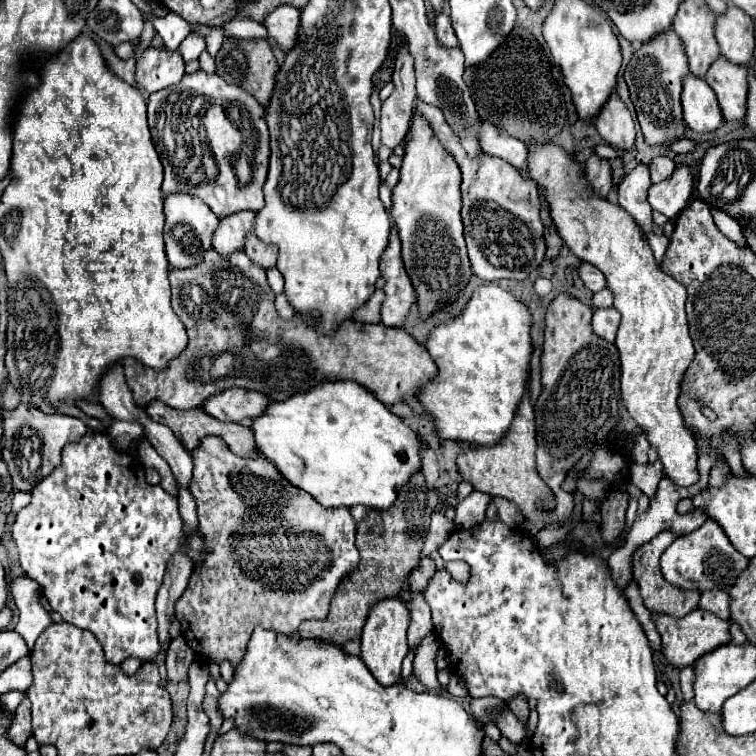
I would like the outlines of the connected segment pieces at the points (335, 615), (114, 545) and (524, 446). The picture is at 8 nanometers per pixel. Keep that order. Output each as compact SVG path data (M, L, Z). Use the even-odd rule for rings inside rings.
M415 473L409 483L397 493L397 501L393 507L385 511L369 509L365 519L357 525L357 549L361 553L359 567L349 573L337 587L329 615L325 621L303 621L299 625L301 637L317 637L327 639L335 645L343 645L347 641L361 637L361 627L369 615L369 607L387 597L399 597L399 591L409 577L411 569L417 567L421 559L421 543L425 531L429 529L431 513L437 509L437 495L429 491L425 485L423 473Z
M89 429L85 433L85 437L81 437L79 441L73 441L73 443L65 445L61 465L55 467L55 471L51 475L41 479L41 483L37 483L31 493L33 493L31 503L17 513L17 519L11 527L11 539L15 541L15 547L19 551L19 561L21 561L21 567L25 571L25 575L31 577L33 581L37 581L43 597L49 601L51 609L63 617L63 621L69 621L71 625L77 625L81 629L89 629L97 637L97 641L103 645L105 659L109 663L119 665L127 657L137 657L141 661L153 661L155 655L159 653L157 619L155 619L155 595L157 595L157 587L161 587L161 579L163 579L167 561L179 551L181 537L183 537L183 527L185 527L183 519L179 515L177 497L171 497L159 485L149 485L145 481L145 469L141 467L141 463L137 459L133 459L129 453L119 453L113 447L113 443L109 441L107 433L95 431L95 429Z
M525 391L523 399L519 401L519 407L515 411L515 417L511 421L511 427L507 433L501 437L501 443L495 445L483 445L483 447L473 447L465 453L457 455L457 467L459 473L467 483L471 483L477 491L491 493L497 497L505 497L521 511L525 511L527 519L537 519L541 515L547 515L547 511L537 511L537 499L545 495L545 491L551 491L545 481L537 475L535 471L535 415L533 415L533 405L529 399L529 391Z

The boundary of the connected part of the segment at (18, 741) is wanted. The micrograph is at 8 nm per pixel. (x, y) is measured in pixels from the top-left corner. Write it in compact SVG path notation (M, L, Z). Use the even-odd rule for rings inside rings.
M29 699L21 701L21 705L15 711L13 725L9 729L9 740L23 749L27 742L27 737L31 735L31 709L29 707L31 707Z

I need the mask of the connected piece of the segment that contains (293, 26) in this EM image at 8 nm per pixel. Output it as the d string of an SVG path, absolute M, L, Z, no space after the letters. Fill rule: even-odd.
M279 5L263 19L267 33L279 43L283 51L285 47L293 47L293 35L297 35L297 19L299 9L293 5Z

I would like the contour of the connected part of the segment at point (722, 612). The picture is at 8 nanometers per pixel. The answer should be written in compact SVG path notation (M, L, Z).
M723 589L703 591L699 599L699 609L709 611L719 619L729 619L729 595Z

